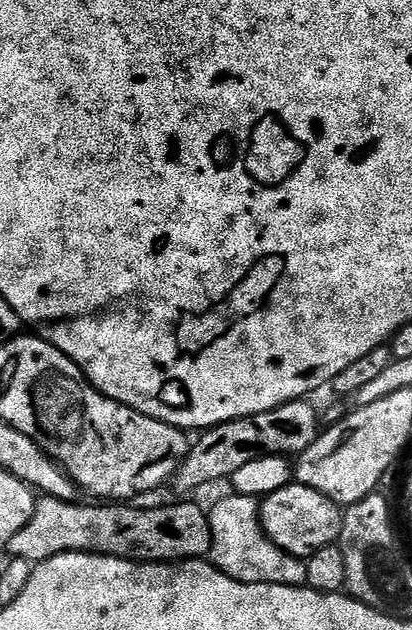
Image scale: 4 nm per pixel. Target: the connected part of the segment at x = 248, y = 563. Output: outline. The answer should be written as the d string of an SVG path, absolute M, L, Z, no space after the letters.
M227 493L214 508L209 508L212 529L212 549L208 556L218 570L236 581L267 583L301 587L306 581L306 565L303 560L280 549L266 535L262 527L260 503L247 495Z

